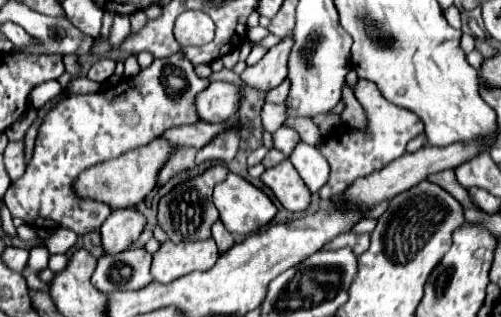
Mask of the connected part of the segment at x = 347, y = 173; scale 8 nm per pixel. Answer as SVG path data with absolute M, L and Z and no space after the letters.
M360 78L354 86L354 96L366 112L368 126L366 126L366 130L356 130L356 128L346 128L346 126L338 128L338 130L330 132L324 138L324 142L320 144L318 150L330 164L330 180L326 182L326 186L320 192L322 200L340 196L356 178L364 178L364 176L384 168L398 156L402 156L406 152L408 140L418 136L420 132L424 132L422 120L418 120L418 116L414 116L414 112L410 112L406 108L398 108L396 104L390 104L388 100L382 100L382 94L370 80Z

